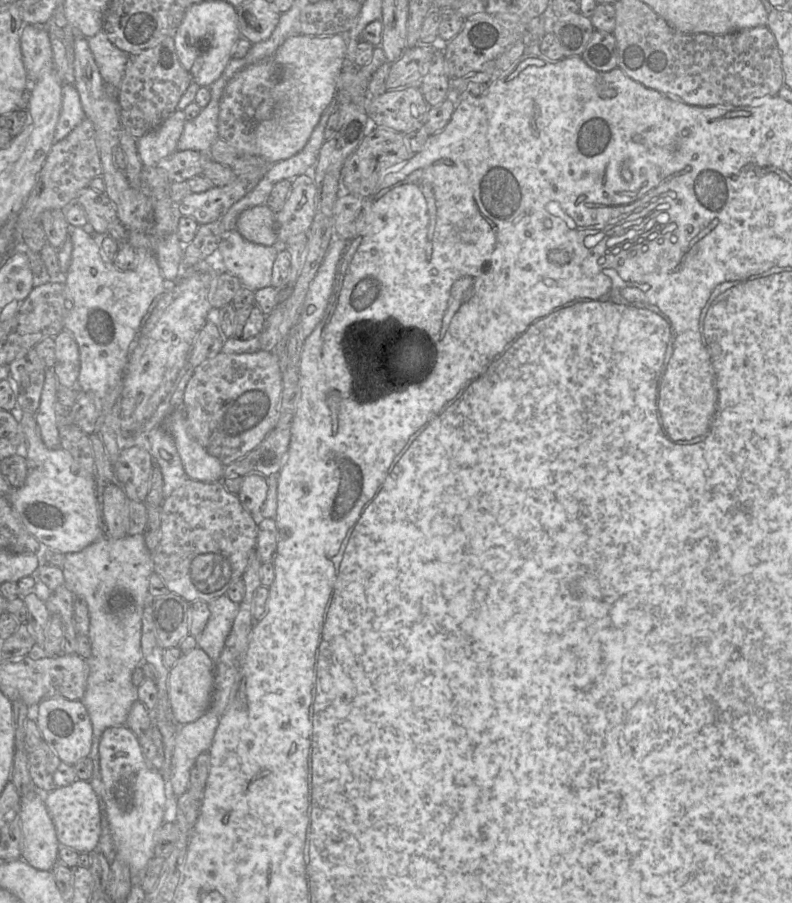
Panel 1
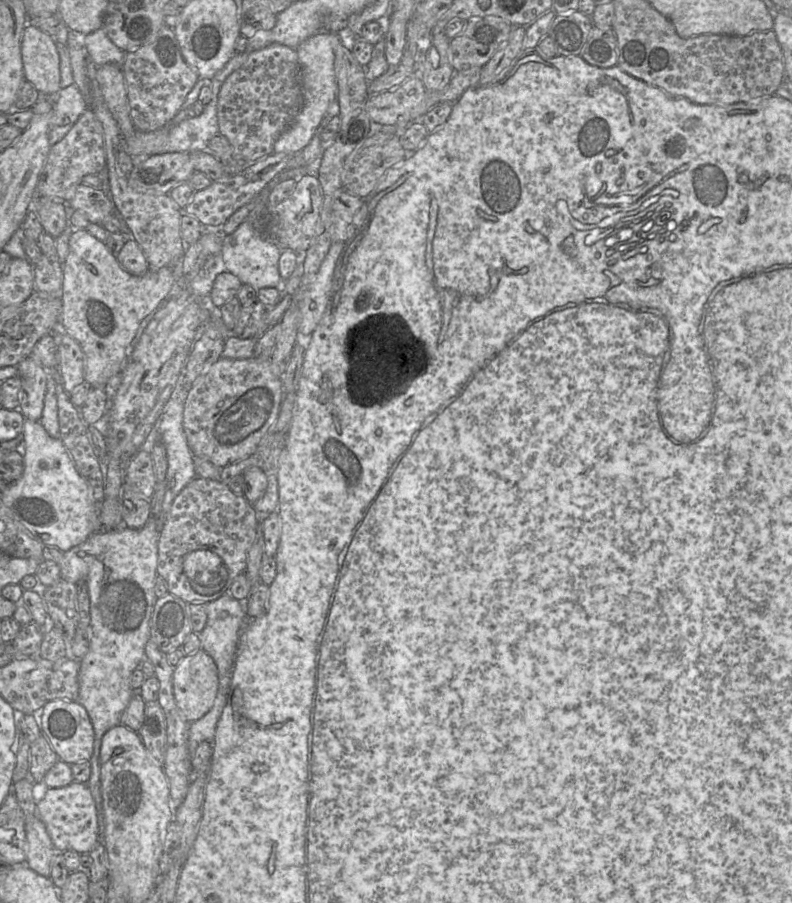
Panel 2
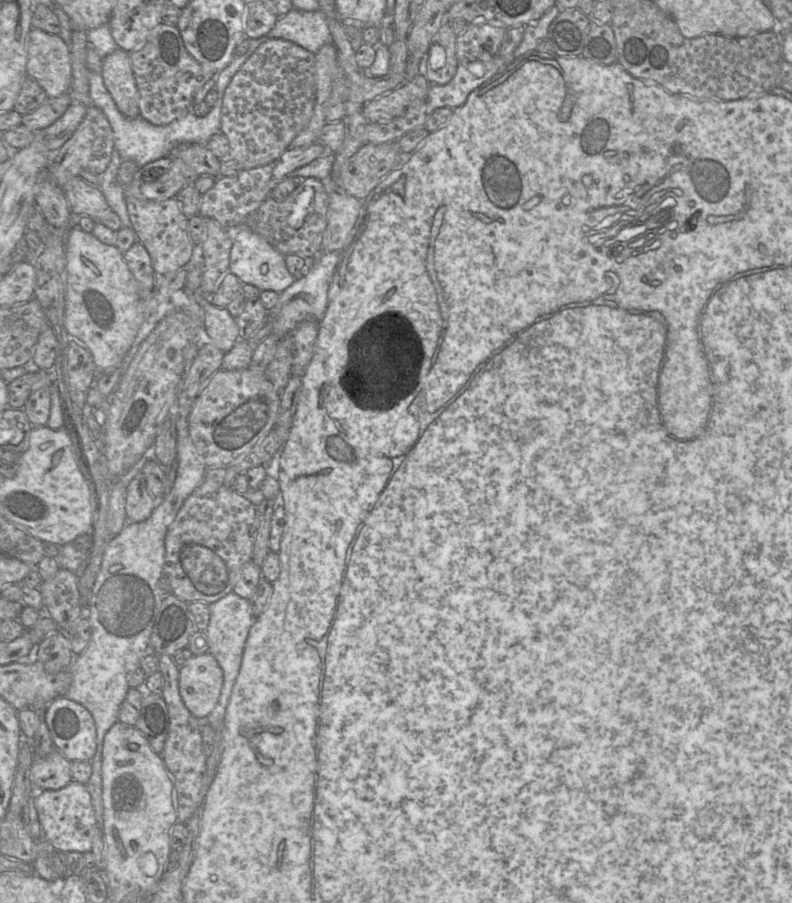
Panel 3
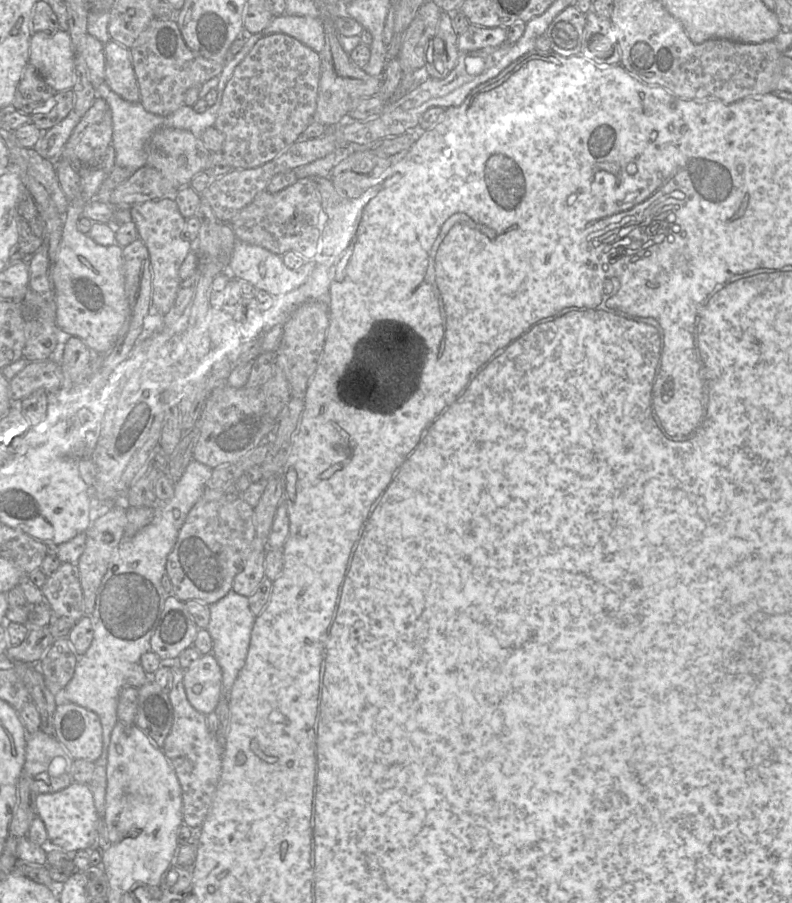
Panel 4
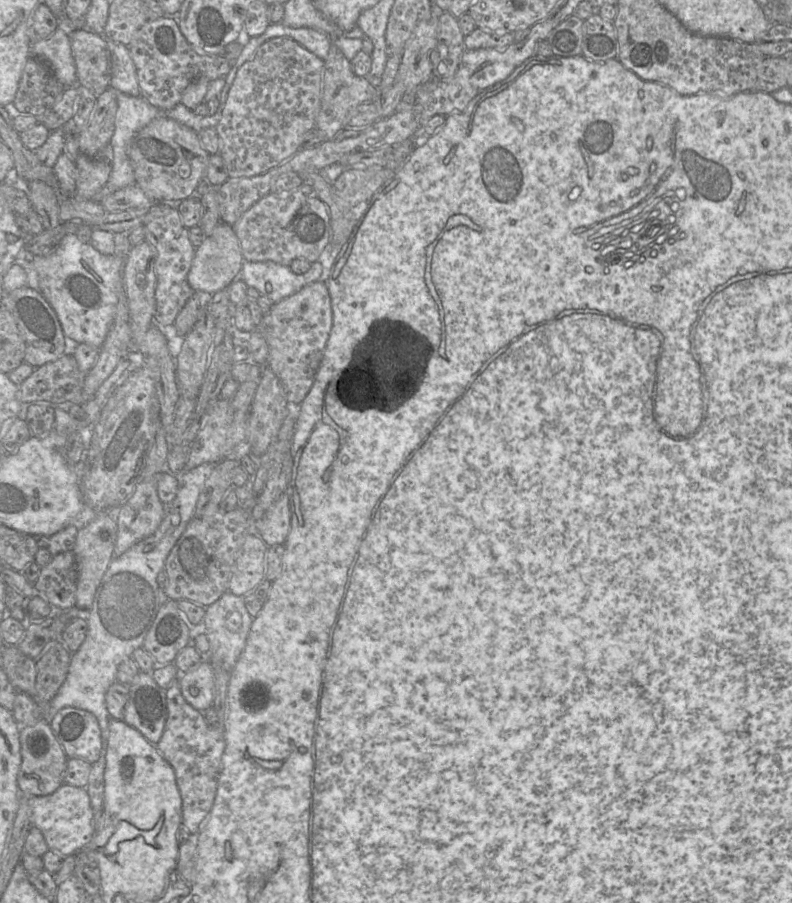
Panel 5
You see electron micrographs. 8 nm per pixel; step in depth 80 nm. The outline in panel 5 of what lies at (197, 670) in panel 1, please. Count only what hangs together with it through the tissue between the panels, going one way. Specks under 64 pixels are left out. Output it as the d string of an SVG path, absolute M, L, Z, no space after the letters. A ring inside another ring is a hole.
M204 660L186 673L180 673L179 682L183 697L193 708L204 712L213 706L215 673L210 660Z

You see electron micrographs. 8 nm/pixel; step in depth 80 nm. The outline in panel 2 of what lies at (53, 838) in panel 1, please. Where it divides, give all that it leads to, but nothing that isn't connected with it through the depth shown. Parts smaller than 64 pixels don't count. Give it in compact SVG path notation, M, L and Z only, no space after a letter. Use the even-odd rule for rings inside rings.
M38 816L25 818L27 865L36 873L50 877L52 860L56 853L51 838Z

